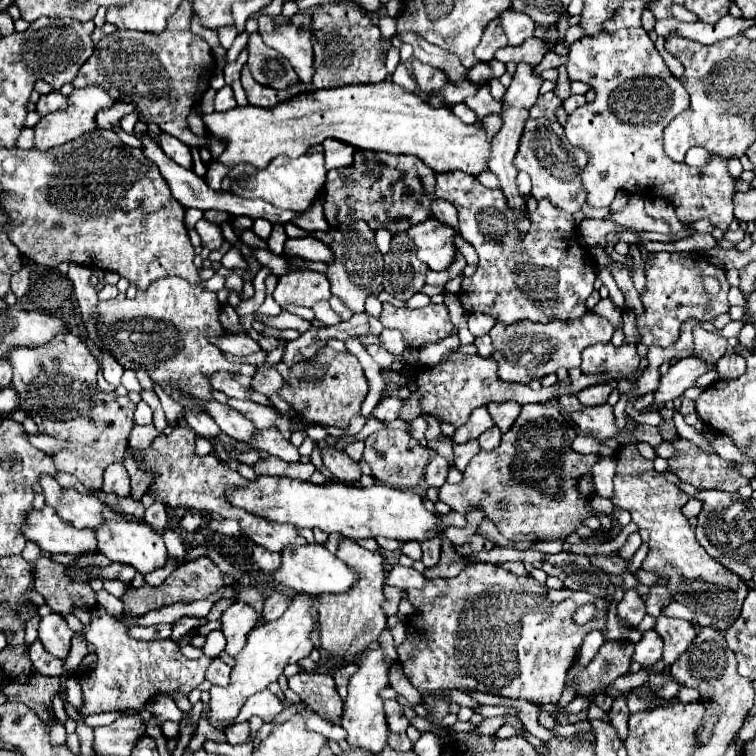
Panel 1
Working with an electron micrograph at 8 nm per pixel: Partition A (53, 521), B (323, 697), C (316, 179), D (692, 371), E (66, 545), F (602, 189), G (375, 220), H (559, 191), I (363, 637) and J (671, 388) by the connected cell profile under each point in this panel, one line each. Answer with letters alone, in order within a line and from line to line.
A E
B
C
D J
F
G
H
I

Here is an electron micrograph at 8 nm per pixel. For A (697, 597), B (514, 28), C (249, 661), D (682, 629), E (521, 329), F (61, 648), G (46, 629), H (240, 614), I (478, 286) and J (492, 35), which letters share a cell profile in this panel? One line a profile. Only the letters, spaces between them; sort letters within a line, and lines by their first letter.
A
B
C
D
E
F G
H
I
J

